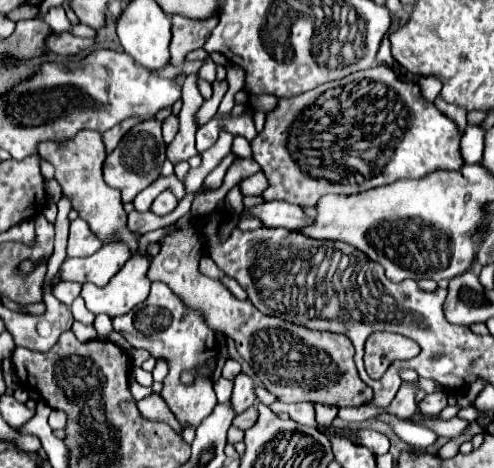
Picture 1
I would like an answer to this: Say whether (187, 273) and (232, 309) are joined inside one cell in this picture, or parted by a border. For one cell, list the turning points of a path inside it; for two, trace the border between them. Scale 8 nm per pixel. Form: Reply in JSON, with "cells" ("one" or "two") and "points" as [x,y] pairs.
{"cells":"one","points":[[209,294]]}

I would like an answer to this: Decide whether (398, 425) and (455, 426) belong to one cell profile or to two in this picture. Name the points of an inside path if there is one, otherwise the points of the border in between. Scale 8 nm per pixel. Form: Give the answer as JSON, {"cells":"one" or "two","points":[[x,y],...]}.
{"cells":"two","points":[[417,423],[418,425],[428,426],[429,428],[434,429],[434,431],[438,434],[439,438]]}

